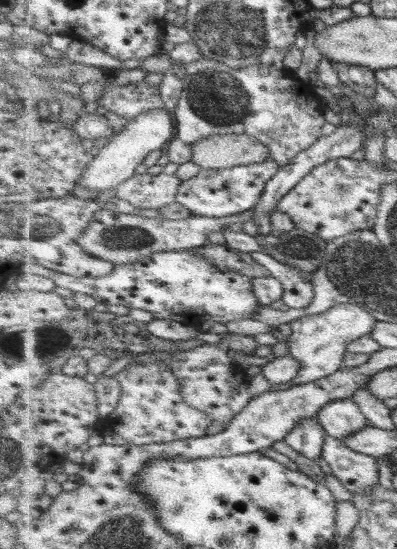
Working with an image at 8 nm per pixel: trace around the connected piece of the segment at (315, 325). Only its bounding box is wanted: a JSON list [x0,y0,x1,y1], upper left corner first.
[278,303,376,385]

